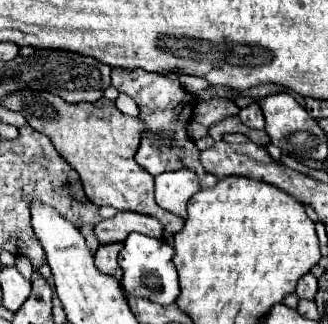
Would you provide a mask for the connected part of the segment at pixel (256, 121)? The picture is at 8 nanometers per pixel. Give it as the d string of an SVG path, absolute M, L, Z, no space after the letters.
M251 103L249 107L241 109L239 119L241 119L243 125L247 125L251 129L263 129L265 127L265 119L263 119L263 113L261 113L261 109L259 109L257 103Z

